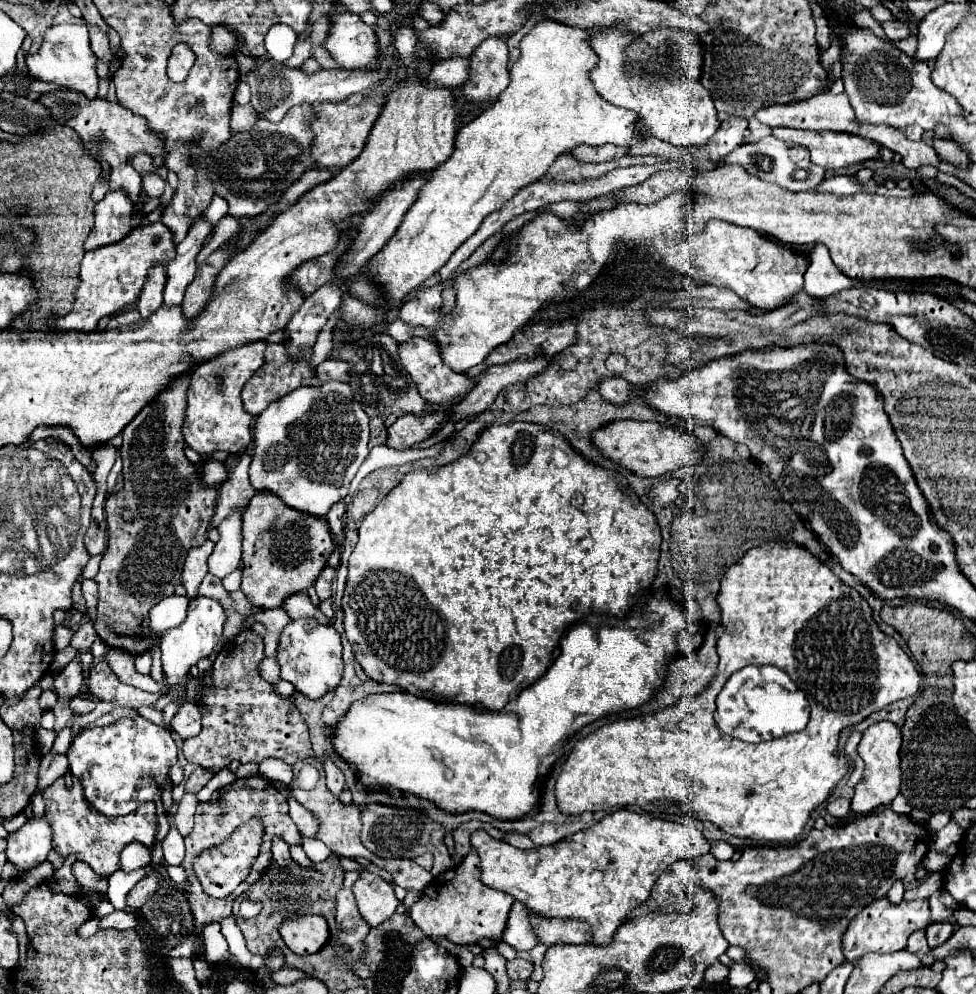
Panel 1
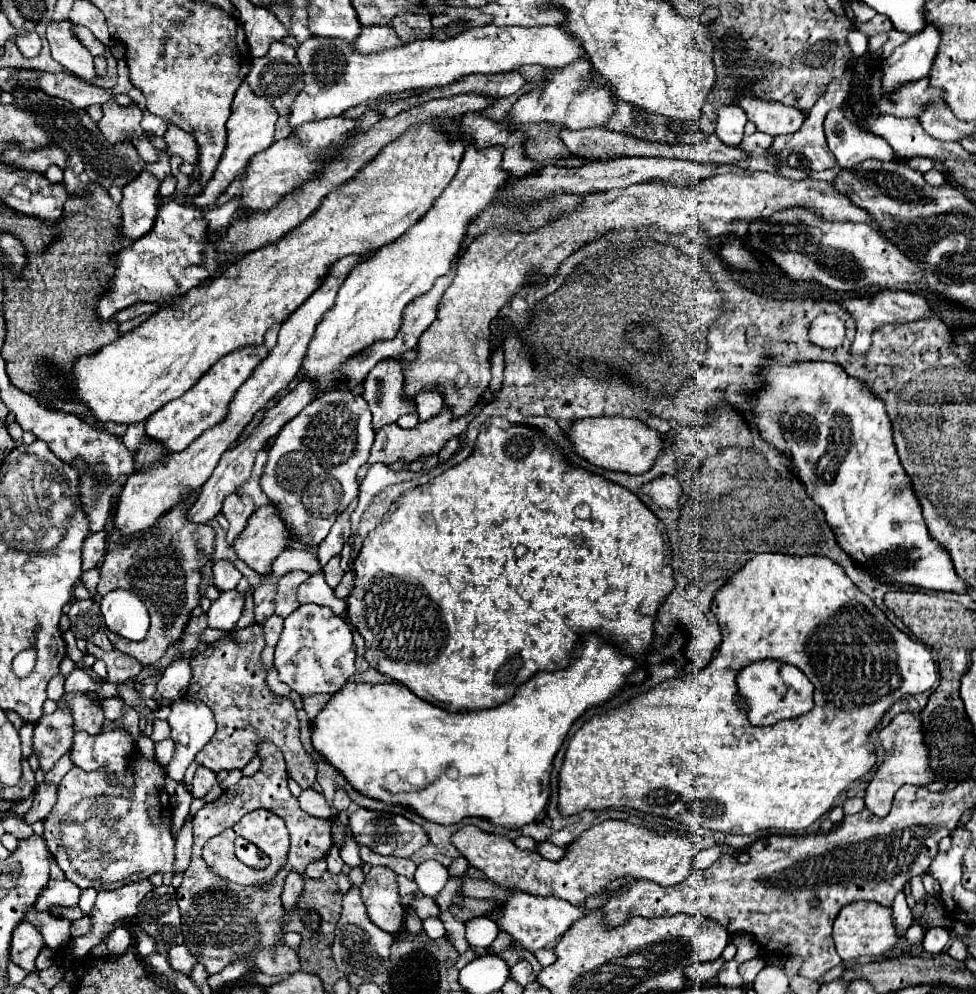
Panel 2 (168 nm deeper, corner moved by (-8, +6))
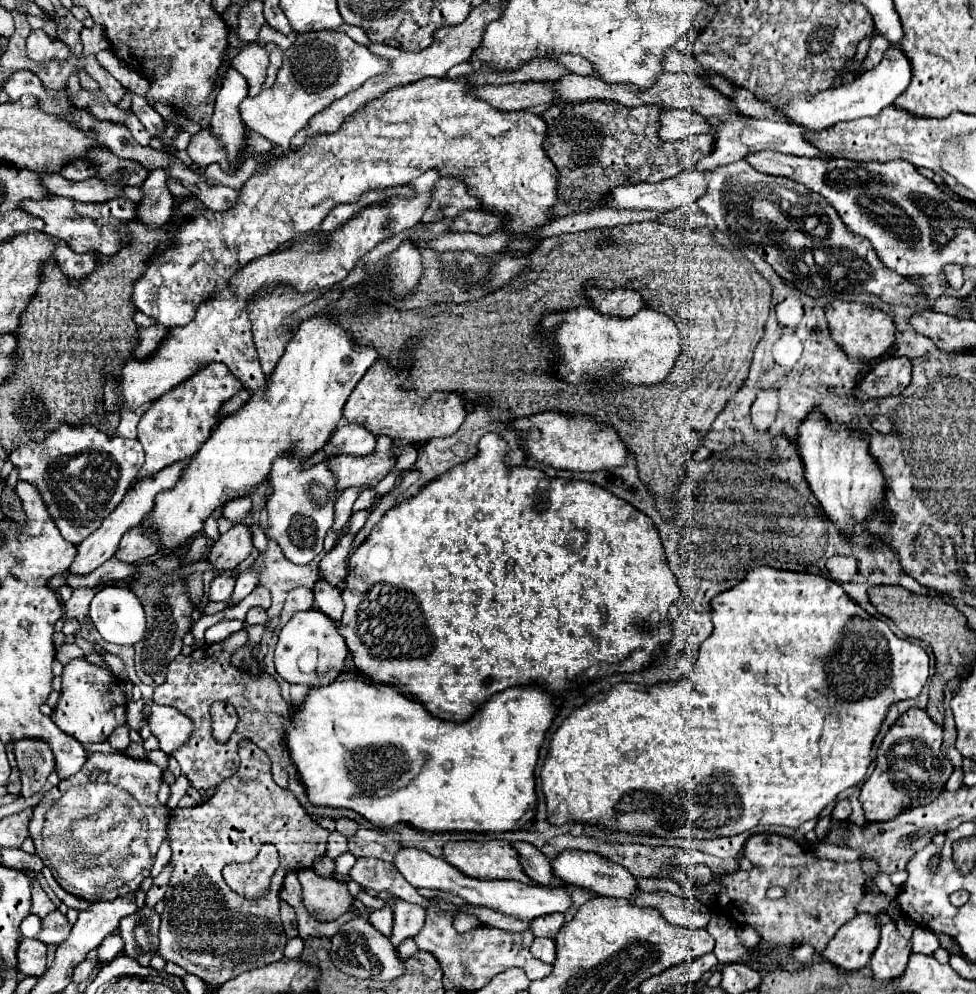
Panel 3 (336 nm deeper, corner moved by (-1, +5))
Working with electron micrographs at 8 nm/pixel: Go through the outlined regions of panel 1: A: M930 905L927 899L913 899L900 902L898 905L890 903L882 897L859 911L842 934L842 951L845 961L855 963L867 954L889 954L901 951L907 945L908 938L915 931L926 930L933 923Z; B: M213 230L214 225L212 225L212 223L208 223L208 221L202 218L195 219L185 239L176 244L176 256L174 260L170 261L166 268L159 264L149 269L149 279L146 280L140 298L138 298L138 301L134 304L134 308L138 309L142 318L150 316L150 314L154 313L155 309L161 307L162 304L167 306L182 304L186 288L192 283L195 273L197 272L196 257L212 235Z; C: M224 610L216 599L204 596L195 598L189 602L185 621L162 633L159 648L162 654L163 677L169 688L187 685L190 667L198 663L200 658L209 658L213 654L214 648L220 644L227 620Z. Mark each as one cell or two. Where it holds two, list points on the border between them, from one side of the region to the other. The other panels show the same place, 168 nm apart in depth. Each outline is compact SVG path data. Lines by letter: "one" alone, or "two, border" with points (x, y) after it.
A: one
B: two, border (165, 268), (164, 286), (163, 303)
C: one

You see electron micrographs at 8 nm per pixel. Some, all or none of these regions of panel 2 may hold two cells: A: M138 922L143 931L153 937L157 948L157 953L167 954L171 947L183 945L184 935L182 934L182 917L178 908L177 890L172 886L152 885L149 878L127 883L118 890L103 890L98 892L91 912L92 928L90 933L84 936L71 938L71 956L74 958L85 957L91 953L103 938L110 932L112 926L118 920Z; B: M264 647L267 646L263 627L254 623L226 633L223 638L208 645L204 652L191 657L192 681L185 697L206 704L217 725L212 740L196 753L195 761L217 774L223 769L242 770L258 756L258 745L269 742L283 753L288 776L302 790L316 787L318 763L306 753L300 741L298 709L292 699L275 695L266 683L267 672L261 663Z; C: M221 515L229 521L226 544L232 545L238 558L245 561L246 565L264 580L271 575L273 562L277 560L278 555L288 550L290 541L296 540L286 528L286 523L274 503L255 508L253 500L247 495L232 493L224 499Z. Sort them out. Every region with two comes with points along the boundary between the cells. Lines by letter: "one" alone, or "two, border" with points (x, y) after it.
A: two, border (153, 889), (139, 901), (134, 920)
B: one
C: two, border (255, 508), (249, 515), (244, 528), (232, 542), (233, 545)

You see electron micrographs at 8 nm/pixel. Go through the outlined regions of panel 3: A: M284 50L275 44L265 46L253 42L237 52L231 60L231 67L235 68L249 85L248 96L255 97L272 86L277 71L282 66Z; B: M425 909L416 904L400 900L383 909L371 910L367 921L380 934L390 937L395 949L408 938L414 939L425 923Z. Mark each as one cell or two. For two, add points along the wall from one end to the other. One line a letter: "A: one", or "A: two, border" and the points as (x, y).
A: two, border (264, 46), (268, 61), (262, 88)
B: two, border (391, 905), (393, 920), (390, 936)

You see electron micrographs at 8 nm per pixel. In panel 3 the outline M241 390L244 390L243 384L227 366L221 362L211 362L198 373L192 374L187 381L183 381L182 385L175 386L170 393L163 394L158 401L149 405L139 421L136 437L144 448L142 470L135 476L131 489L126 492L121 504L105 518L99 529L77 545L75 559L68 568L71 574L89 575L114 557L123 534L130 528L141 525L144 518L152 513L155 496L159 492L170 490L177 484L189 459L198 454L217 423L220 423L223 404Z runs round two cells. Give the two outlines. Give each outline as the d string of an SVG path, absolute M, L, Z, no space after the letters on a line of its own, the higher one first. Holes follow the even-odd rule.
M211 362L210 365L203 366L198 373L192 374L187 381L183 381L182 385L175 386L170 393L165 393L158 401L153 401L138 424L136 440L139 440L144 448L145 459L142 470L135 476L131 487L174 462L195 457L217 423L220 423L223 404L233 399L241 390L244 390L243 384L227 366L221 362Z
M182 460L182 462L174 462L174 464L163 468L163 470L160 470L157 474L136 482L131 487L130 491L126 492L121 504L105 518L105 521L102 522L99 529L89 534L81 544L77 545L75 559L71 562L68 571L71 572L71 574L75 574L75 576L86 576L102 566L109 558L114 557L123 534L125 534L127 530L130 530L130 528L136 528L141 525L144 518L152 513L155 496L163 490L170 490L170 488L173 488L173 486L177 484L177 481L181 478L183 468L187 466L188 461L189 460Z

